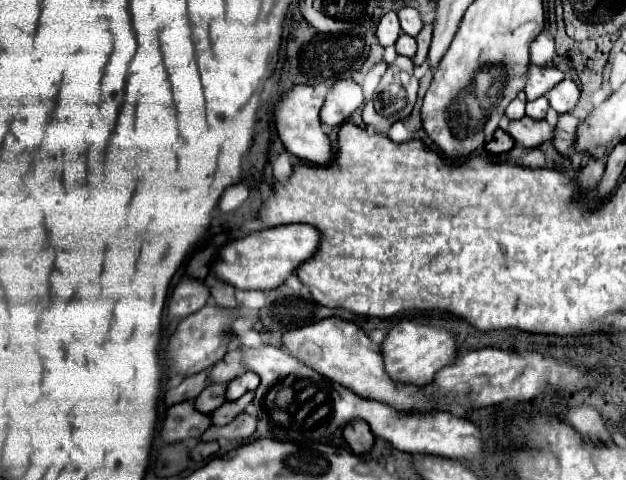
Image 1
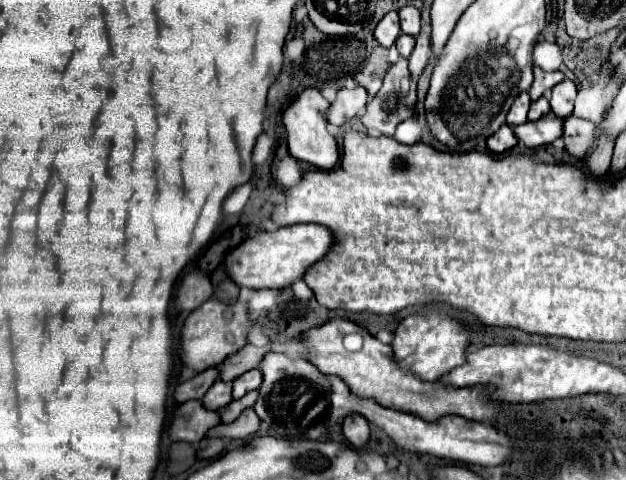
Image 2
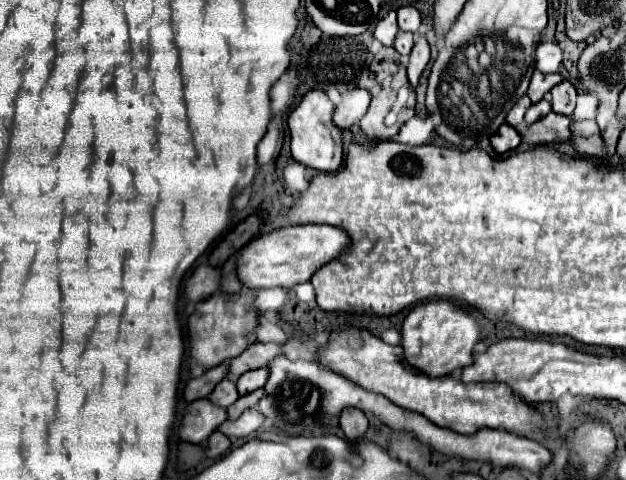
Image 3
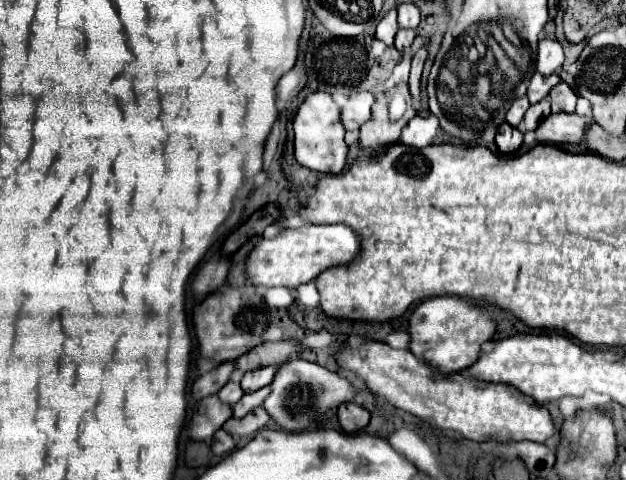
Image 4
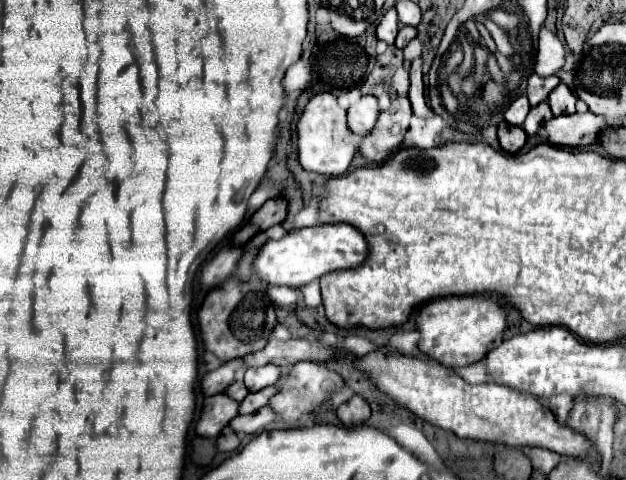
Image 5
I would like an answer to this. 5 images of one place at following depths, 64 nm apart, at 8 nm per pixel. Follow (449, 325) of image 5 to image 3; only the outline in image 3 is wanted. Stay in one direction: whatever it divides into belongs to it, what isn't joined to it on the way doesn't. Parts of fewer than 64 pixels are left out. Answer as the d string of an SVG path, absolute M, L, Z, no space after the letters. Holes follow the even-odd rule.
M428 300L418 304L402 324L402 348L414 368L428 372L428 376L446 376L462 370L474 360L474 346L482 338L478 320L448 300Z

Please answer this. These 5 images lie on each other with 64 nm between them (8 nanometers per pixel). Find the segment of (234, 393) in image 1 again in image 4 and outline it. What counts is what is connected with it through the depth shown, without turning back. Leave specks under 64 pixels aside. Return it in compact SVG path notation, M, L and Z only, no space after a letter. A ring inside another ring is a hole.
M266 366L266 368L258 368L252 372L246 372L242 378L242 388L244 392L256 392L268 384L272 384L276 376L276 368L274 366Z

